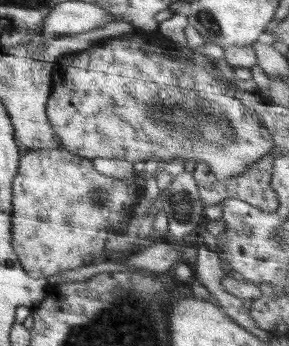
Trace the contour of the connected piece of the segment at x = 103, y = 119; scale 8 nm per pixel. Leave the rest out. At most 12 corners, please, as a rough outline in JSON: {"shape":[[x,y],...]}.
{"shape":[[158,30],[61,55],[72,154],[245,173],[272,134]]}

